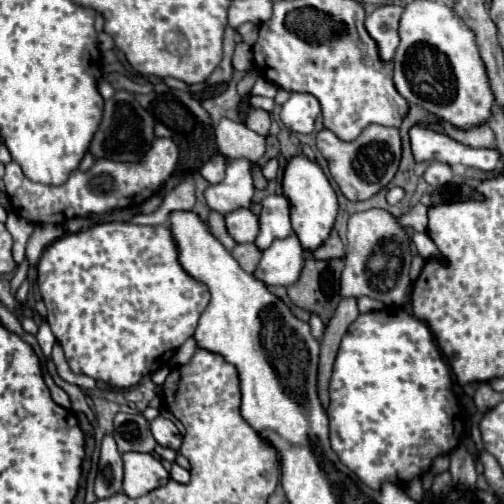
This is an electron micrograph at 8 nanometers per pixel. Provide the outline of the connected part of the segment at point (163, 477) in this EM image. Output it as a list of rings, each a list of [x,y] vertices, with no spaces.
[[[126,452],[122,454],[124,460],[124,480],[122,480],[122,490],[130,498],[144,496],[152,492],[154,488],[164,486],[170,476],[160,464],[158,458],[152,454],[142,454],[142,452]]]

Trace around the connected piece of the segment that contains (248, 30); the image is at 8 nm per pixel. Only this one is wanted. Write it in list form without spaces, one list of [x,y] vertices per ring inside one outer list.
[[[252,22],[242,24],[242,26],[238,28],[238,32],[240,32],[240,36],[244,38],[244,42],[246,42],[246,44],[254,44],[254,42],[256,42],[256,38],[258,38],[258,26],[256,26],[256,24],[252,24]]]

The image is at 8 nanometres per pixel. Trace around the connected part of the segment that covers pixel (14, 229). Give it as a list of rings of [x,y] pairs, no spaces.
[[[10,212],[6,228],[14,238],[14,260],[22,262],[24,260],[24,248],[26,248],[28,238],[34,231],[34,224],[20,218],[20,216],[14,216],[14,212]]]

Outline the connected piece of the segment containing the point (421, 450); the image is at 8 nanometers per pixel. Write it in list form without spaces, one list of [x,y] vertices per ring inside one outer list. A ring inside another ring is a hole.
[[[386,306],[376,312],[360,314],[342,338],[334,374],[330,380],[330,440],[340,462],[348,466],[364,484],[380,488],[384,480],[404,486],[416,476],[428,472],[438,454],[446,454],[460,444],[464,430],[458,398],[452,390],[452,376],[442,362],[440,350],[426,322],[414,318],[400,306]]]

